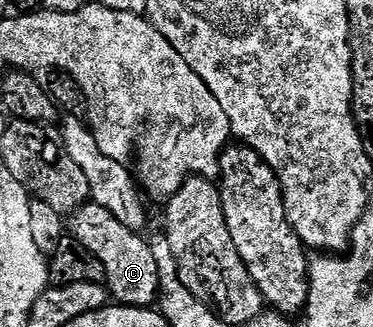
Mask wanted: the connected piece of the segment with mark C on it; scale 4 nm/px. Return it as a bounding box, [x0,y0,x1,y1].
[69,203,159,309]

